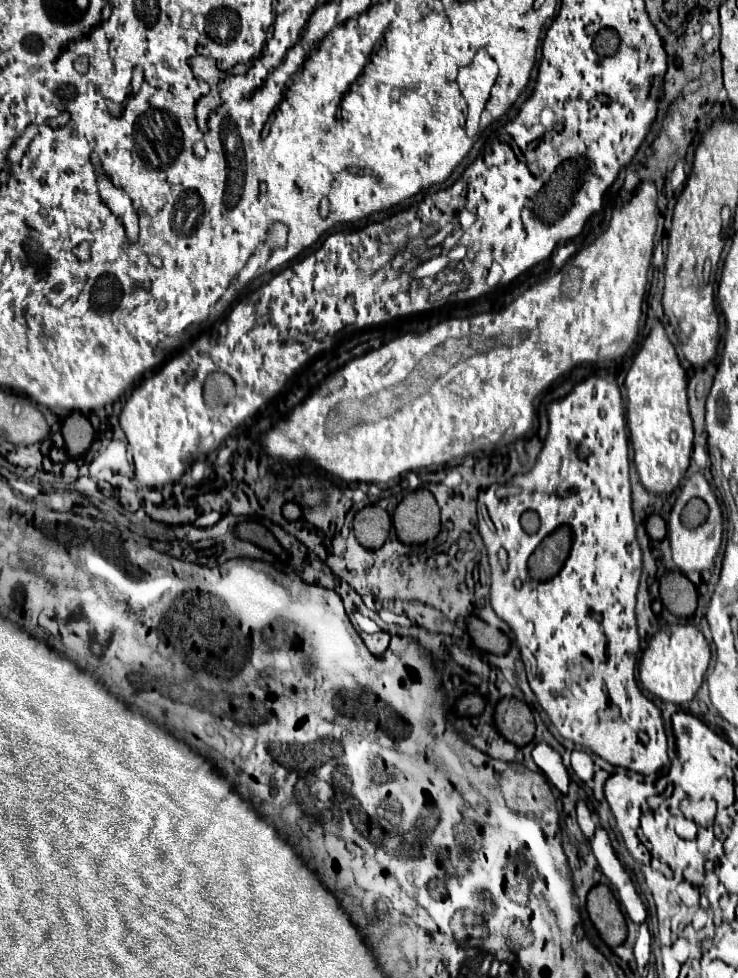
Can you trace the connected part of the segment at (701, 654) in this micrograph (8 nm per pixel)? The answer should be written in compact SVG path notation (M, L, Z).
M689 622L669 624L667 630L663 626L659 632L651 636L647 648L639 658L637 676L639 676L639 682L657 698L683 706L697 694L703 682L703 676L709 668L709 660L711 660L709 644L693 624Z

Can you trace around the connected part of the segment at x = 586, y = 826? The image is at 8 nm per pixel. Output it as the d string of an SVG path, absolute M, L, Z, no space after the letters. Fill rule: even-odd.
M577 802L577 824L583 832L585 838L591 838L593 832L595 832L595 824L591 820L591 810L587 808L585 802Z

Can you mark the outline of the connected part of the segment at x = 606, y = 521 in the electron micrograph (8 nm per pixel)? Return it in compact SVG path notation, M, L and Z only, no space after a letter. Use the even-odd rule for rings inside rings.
M609 374L607 378L592 375L577 384L569 396L552 402L547 414L549 431L535 466L527 474L513 476L507 484L497 486L489 506L483 506L483 500L479 504L479 532L485 540L501 538L497 532L503 532L503 548L507 550L509 570L503 582L497 582L497 578L491 582L491 608L511 628L513 644L521 650L529 686L559 734L589 748L613 766L649 776L657 770L667 770L671 760L667 756L667 736L661 712L641 694L635 680L635 662L639 654L635 596L641 578L641 548L631 512L629 444L623 396L613 375ZM481 510L489 510L493 524L497 524L497 532L485 524ZM525 510L541 512L543 518L541 528L533 536L521 532L519 526L519 516ZM559 526L567 526L571 530L571 550L567 561L557 578L549 582L529 580L527 558L533 552L533 546ZM513 578L523 580L521 590L515 590Z

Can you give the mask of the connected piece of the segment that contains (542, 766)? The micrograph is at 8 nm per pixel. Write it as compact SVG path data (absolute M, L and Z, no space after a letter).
M545 742L535 744L533 748L533 762L539 766L539 770L545 774L549 784L553 784L561 794L567 794L569 788L569 774L567 768L563 766L561 756Z

